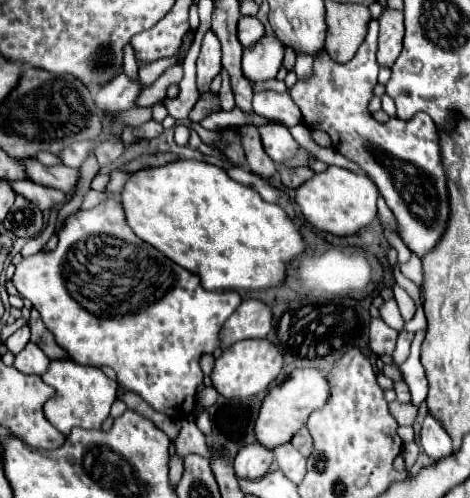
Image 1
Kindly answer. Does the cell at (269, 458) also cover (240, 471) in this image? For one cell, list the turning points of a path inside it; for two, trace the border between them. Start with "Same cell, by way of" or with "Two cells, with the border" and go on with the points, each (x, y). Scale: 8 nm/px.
Same cell, by way of (244, 458)

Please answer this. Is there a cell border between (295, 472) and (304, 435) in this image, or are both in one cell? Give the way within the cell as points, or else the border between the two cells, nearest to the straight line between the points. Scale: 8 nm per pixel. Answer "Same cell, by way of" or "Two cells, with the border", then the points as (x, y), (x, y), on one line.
Two cells, with the border (291, 442), (293, 444), (293, 447), (295, 447), (295, 449), (297, 449), (297, 451), (299, 451), (299, 453), (306, 458)

